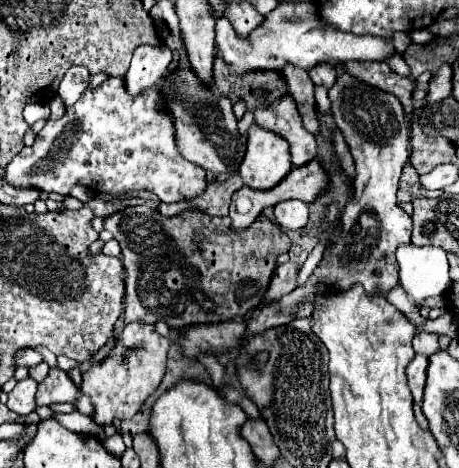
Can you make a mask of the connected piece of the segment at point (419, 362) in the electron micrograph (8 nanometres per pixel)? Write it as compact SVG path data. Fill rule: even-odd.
M417 354L417 356L407 364L407 368L405 368L407 384L409 384L409 390L411 390L413 400L415 400L417 404L421 404L421 398L423 398L427 366L429 366L429 358L423 356L423 354Z

